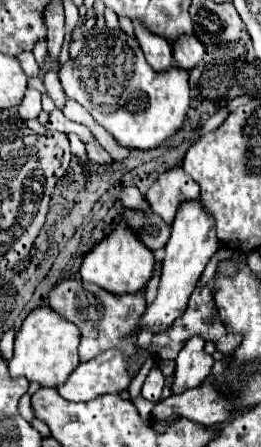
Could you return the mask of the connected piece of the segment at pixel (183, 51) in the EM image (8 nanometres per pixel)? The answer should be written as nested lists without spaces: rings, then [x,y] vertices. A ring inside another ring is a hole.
[[[182,35],[172,43],[174,63],[182,69],[192,69],[204,55],[204,45],[194,35]]]

